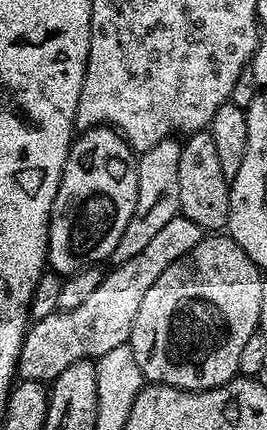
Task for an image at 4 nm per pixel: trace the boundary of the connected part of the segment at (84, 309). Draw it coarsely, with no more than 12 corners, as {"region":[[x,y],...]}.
{"region":[[174,216],[78,309],[29,326],[17,376],[48,385],[128,343],[150,285],[205,238]]}

